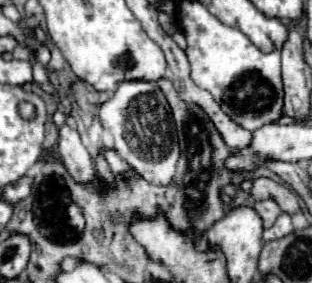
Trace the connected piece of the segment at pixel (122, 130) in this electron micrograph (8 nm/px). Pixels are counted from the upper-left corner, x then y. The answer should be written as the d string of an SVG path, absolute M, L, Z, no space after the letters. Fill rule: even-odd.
M124 81L124 83L120 83L118 89L114 91L114 95L106 103L102 103L102 107L100 107L100 121L102 121L104 129L114 135L114 149L116 149L116 153L138 175L142 175L146 181L150 181L154 185L168 185L172 181L172 177L176 173L176 161L180 157L178 137L176 137L176 127L174 127L170 105L168 105L168 101L166 101L166 97L160 91L156 81Z

